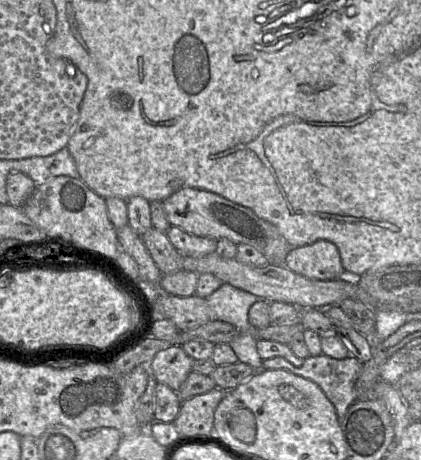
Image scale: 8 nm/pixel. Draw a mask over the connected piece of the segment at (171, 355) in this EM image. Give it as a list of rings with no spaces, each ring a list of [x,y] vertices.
[[[170,346],[154,356],[152,370],[158,383],[178,393],[192,372],[192,361],[182,346]]]

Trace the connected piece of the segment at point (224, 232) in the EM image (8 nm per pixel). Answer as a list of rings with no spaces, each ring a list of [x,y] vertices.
[[[183,188],[162,202],[171,226],[200,237],[216,241],[228,239],[236,245],[247,244],[260,251],[269,264],[284,265],[288,253],[293,249],[278,229],[259,218],[251,209],[236,204],[214,192],[197,188]]]

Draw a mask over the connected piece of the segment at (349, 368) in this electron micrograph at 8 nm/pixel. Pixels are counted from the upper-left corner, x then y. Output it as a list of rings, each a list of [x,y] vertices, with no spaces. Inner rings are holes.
[[[321,354],[318,356],[309,356],[304,359],[302,366],[295,366],[283,357],[274,357],[263,360],[262,369],[278,370],[284,369],[295,375],[301,376],[314,382],[324,392],[327,398],[335,407],[339,422],[344,417],[350,406],[358,400],[355,383],[362,370],[362,363],[354,356],[345,359],[336,359]]]

